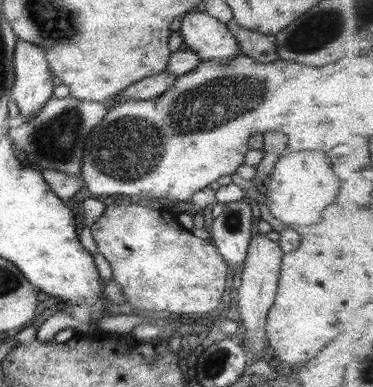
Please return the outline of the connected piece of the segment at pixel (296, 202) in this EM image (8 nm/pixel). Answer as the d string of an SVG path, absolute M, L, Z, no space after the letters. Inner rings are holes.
M291 151L279 156L270 183L262 189L272 216L287 226L309 226L322 219L322 212L335 203L341 180L334 171L331 159L322 151Z

